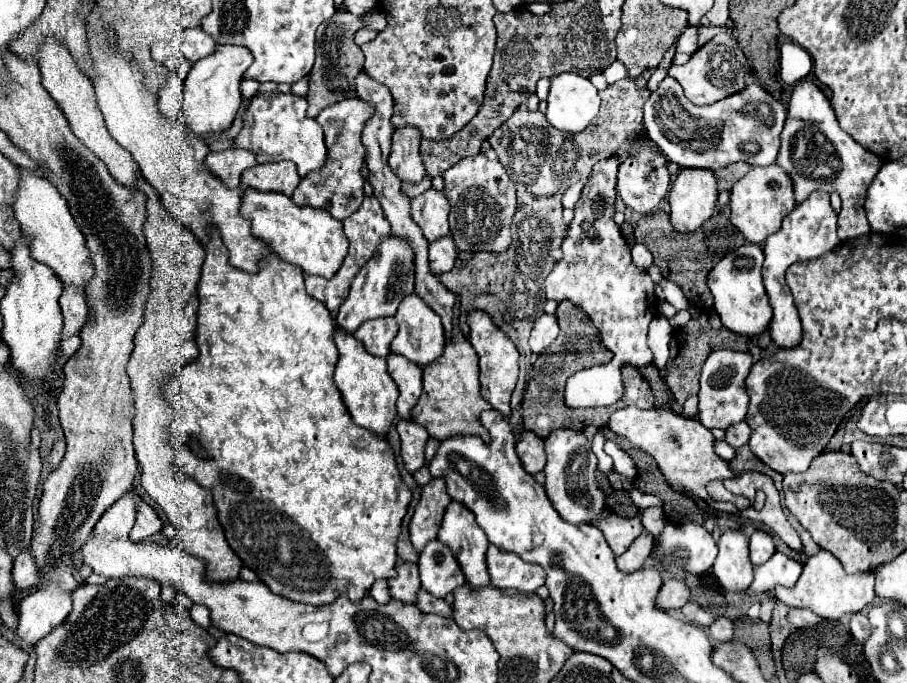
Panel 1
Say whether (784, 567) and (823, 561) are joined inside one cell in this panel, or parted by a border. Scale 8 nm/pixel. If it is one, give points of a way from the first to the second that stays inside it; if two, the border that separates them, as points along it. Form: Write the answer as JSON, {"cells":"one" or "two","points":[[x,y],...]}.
{"cells":"two","points":[[773,593],[778,586],[788,588],[795,587],[797,581],[799,580],[799,577],[801,576],[801,573],[803,572],[804,564]]}

